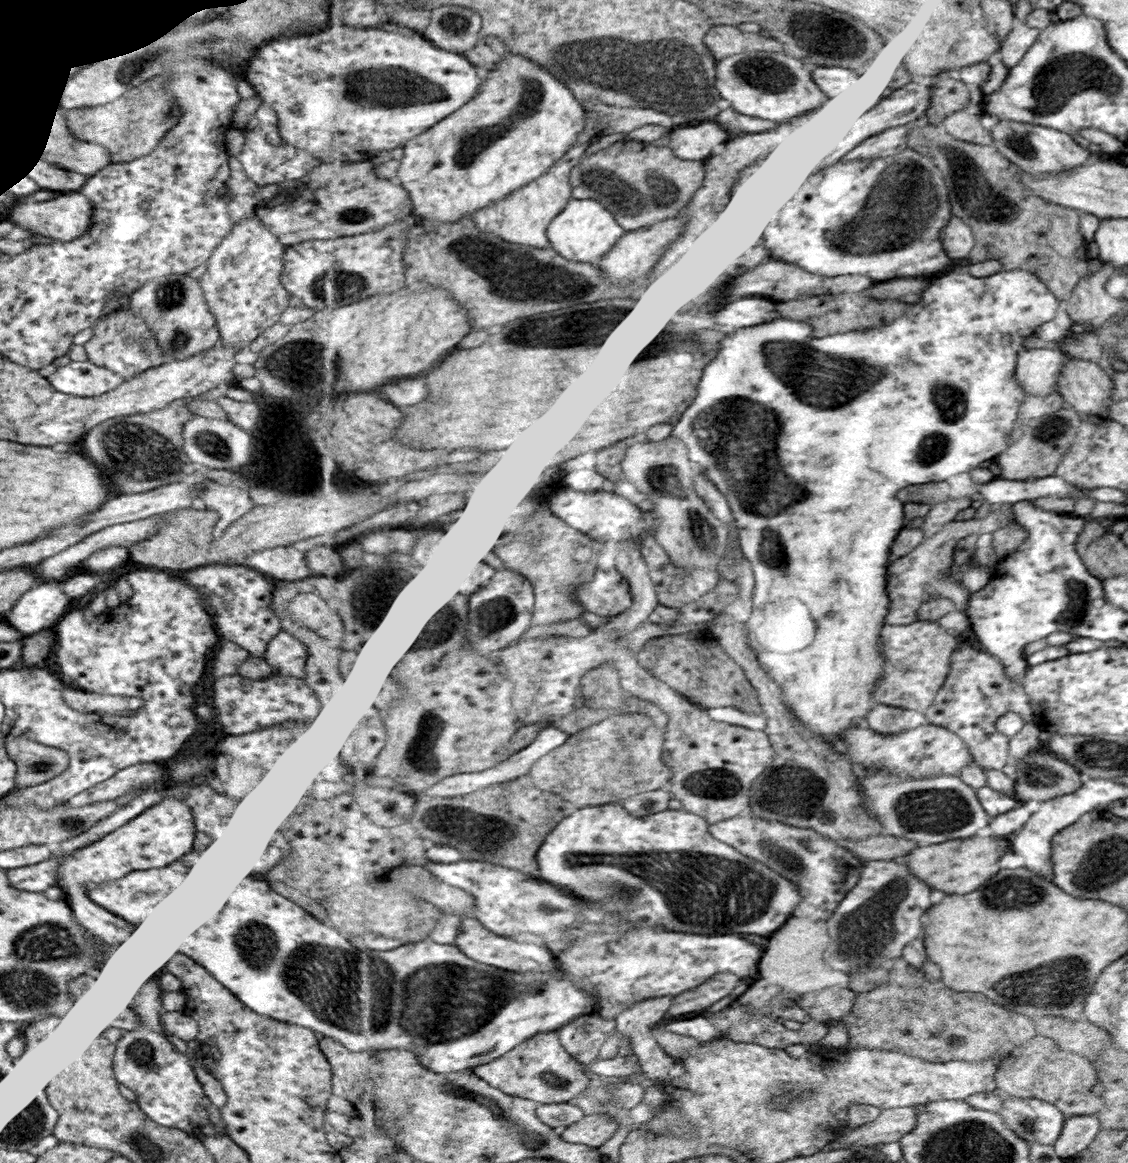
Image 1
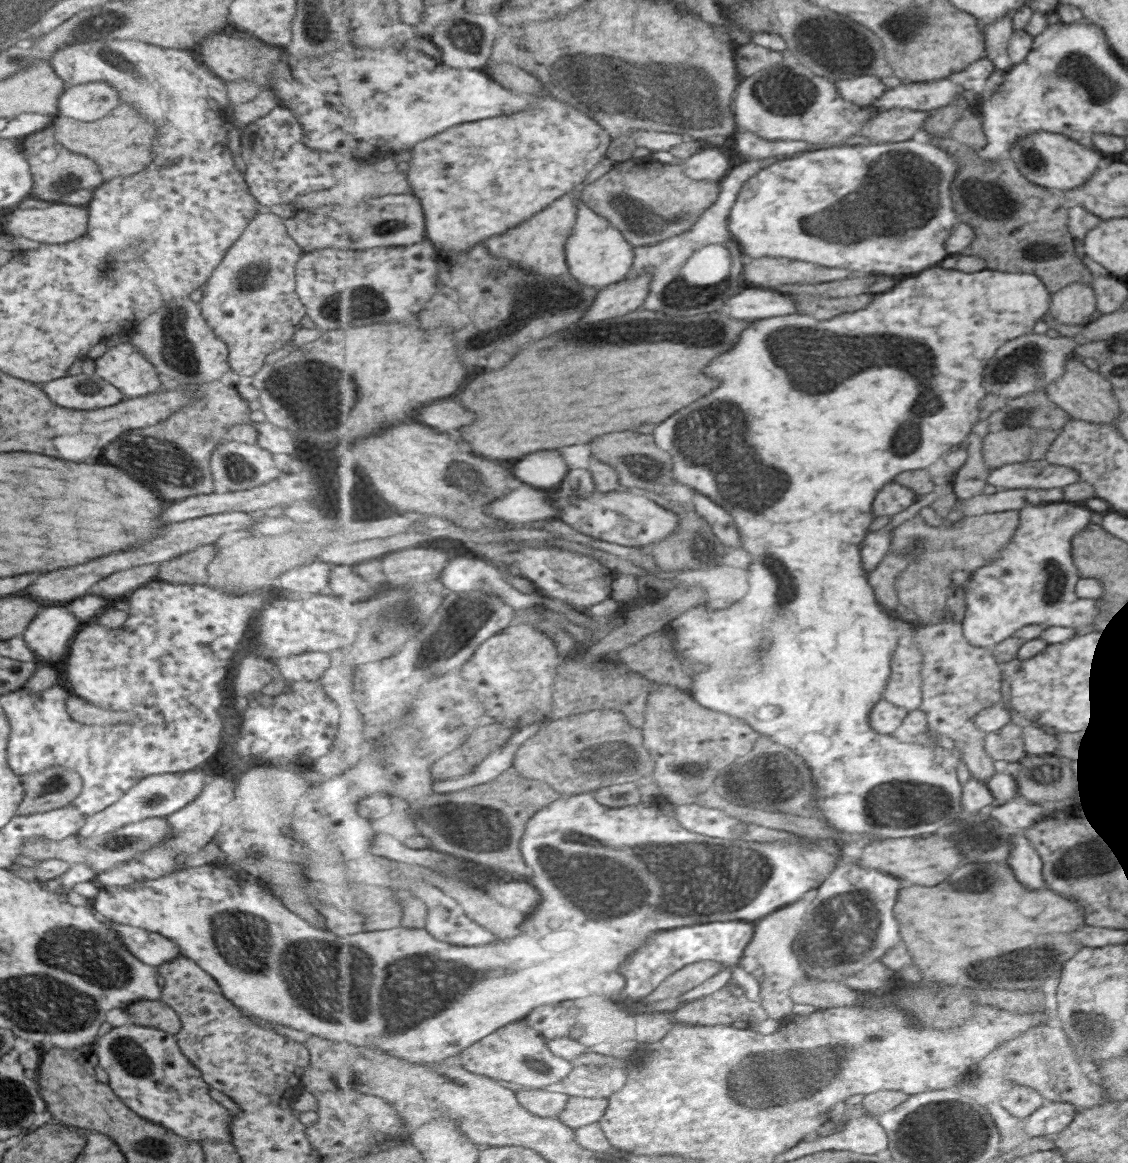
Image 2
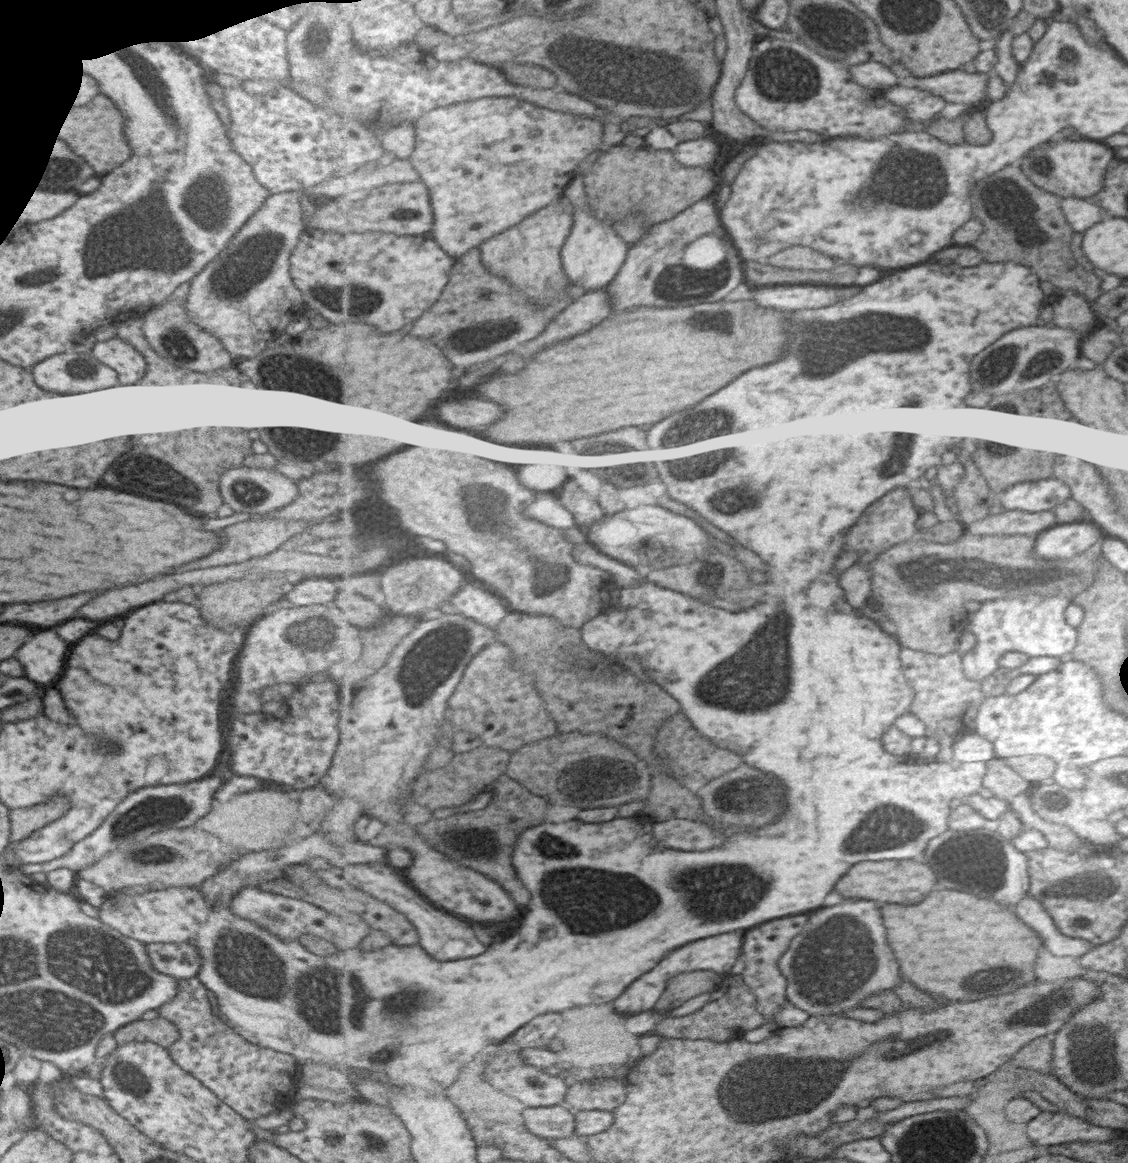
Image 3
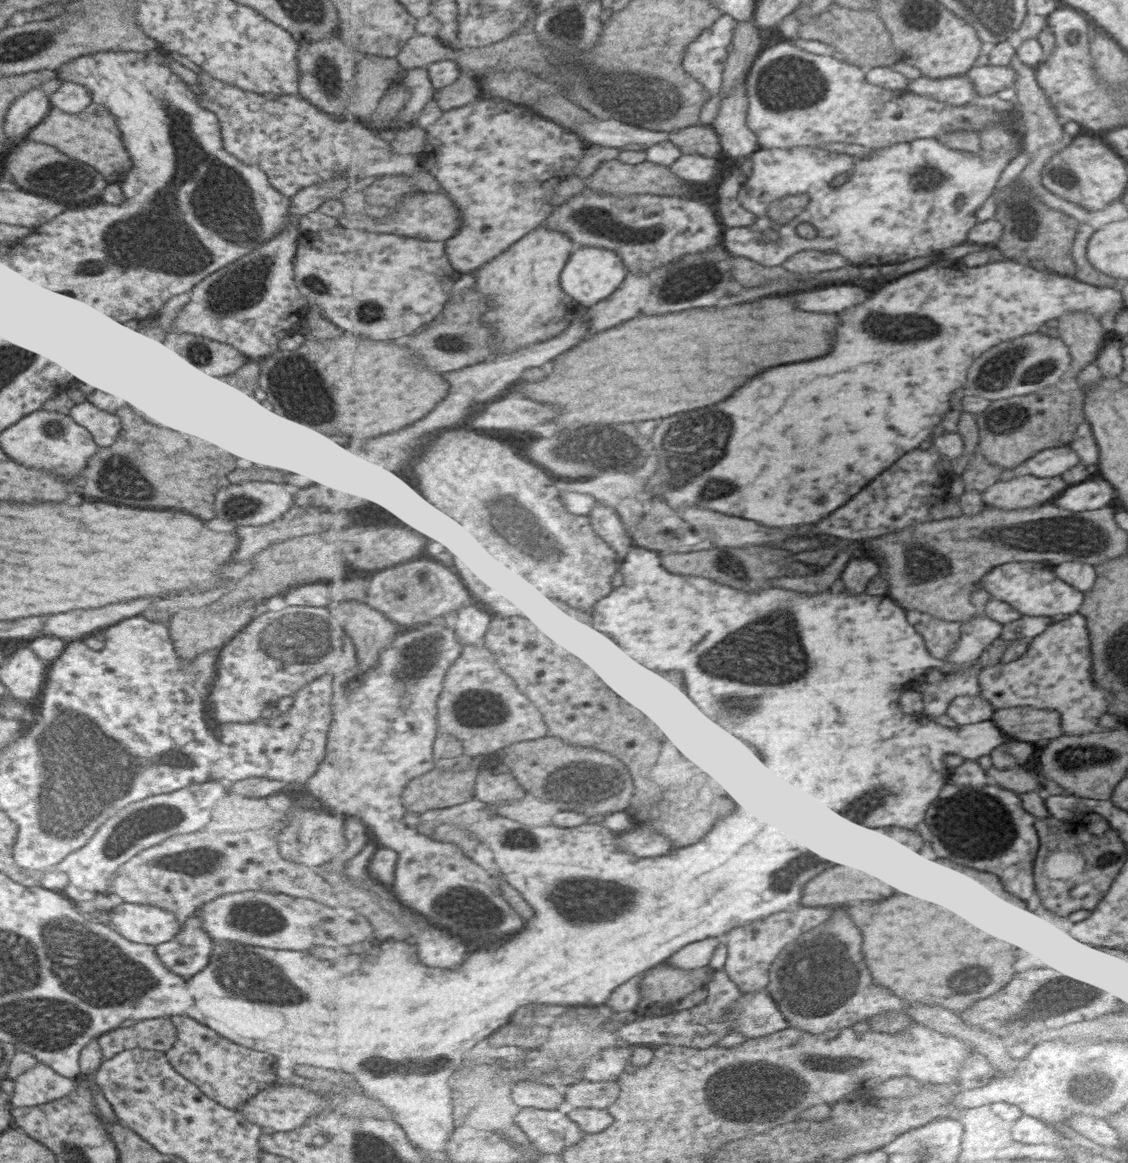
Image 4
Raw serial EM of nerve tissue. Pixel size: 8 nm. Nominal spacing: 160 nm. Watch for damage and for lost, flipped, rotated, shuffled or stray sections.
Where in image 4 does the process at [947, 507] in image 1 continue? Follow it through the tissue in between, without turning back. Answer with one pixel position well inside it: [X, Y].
[932, 566]

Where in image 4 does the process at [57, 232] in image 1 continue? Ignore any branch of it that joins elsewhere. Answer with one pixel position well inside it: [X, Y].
[19, 208]

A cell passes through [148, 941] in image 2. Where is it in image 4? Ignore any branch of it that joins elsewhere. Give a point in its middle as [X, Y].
[187, 954]

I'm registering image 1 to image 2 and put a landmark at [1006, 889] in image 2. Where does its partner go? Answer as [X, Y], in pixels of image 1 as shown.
[1021, 902]

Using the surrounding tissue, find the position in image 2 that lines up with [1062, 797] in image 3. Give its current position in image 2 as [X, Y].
[1063, 771]

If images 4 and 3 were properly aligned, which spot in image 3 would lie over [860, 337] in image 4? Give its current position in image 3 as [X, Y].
[852, 340]

